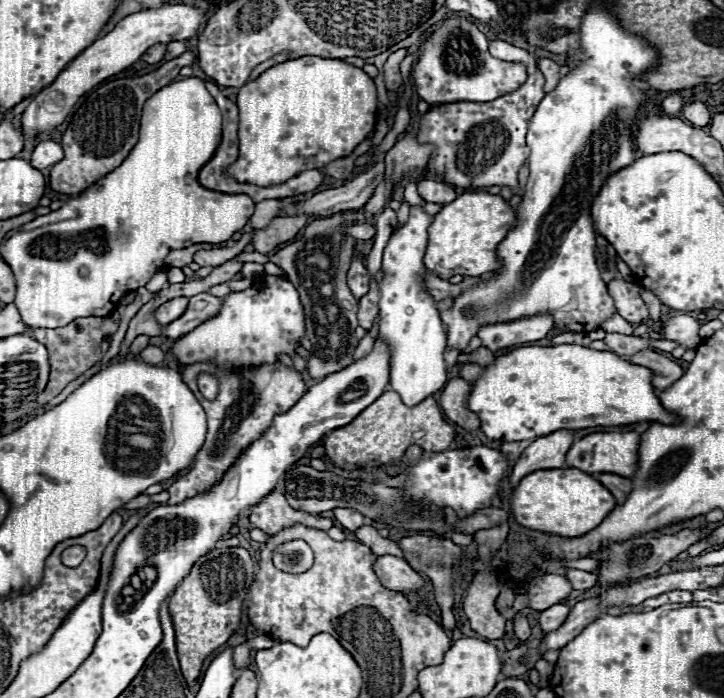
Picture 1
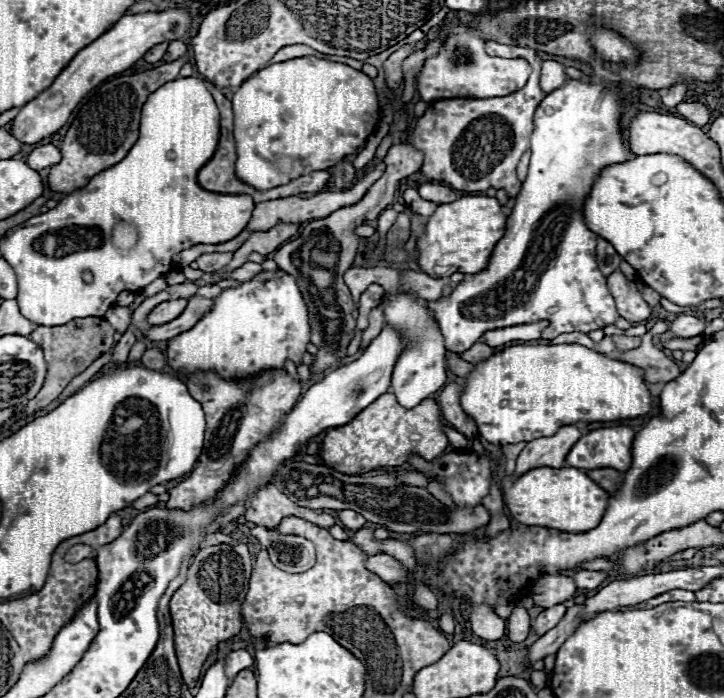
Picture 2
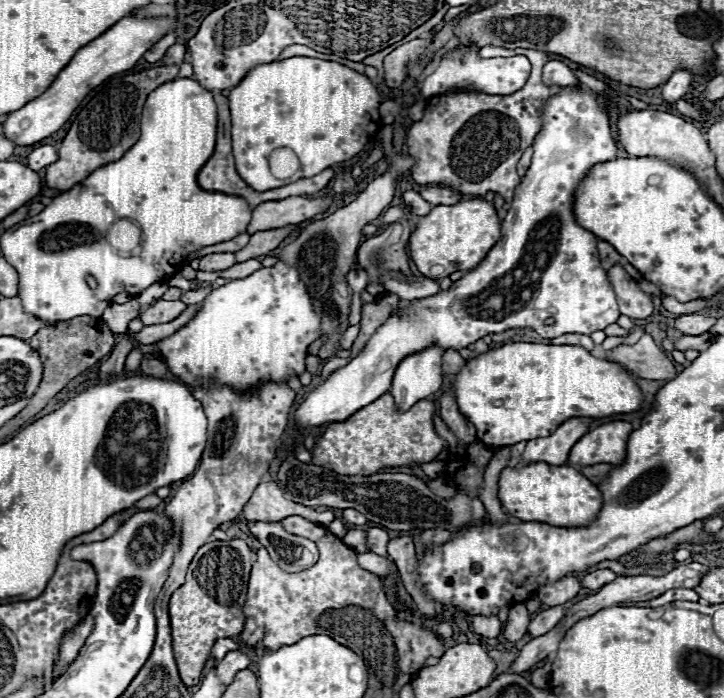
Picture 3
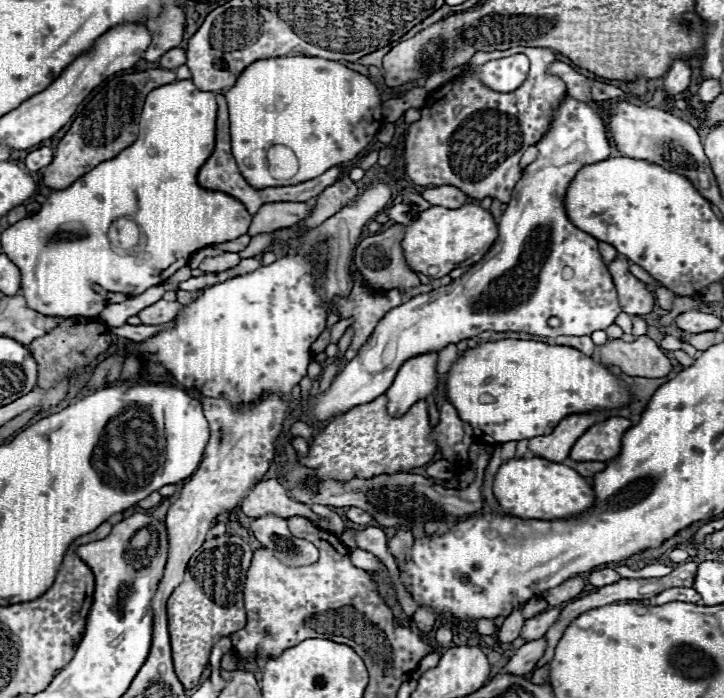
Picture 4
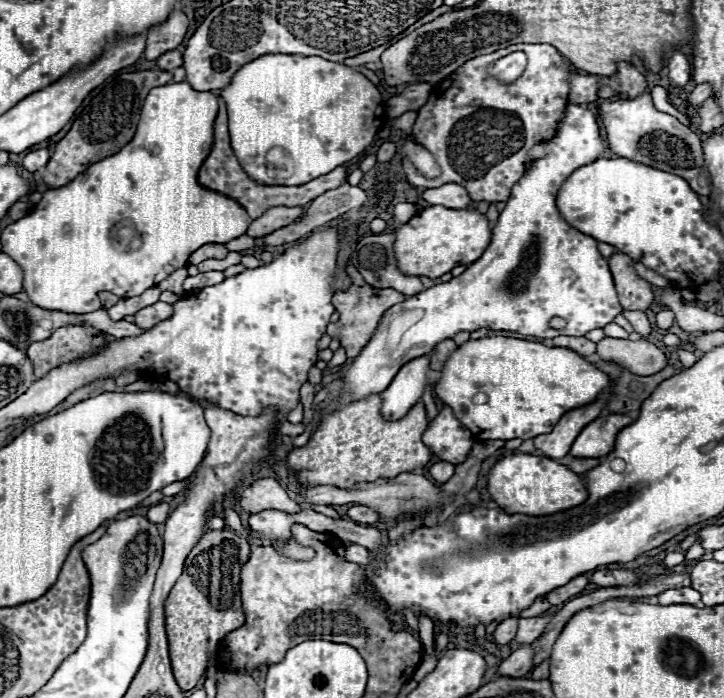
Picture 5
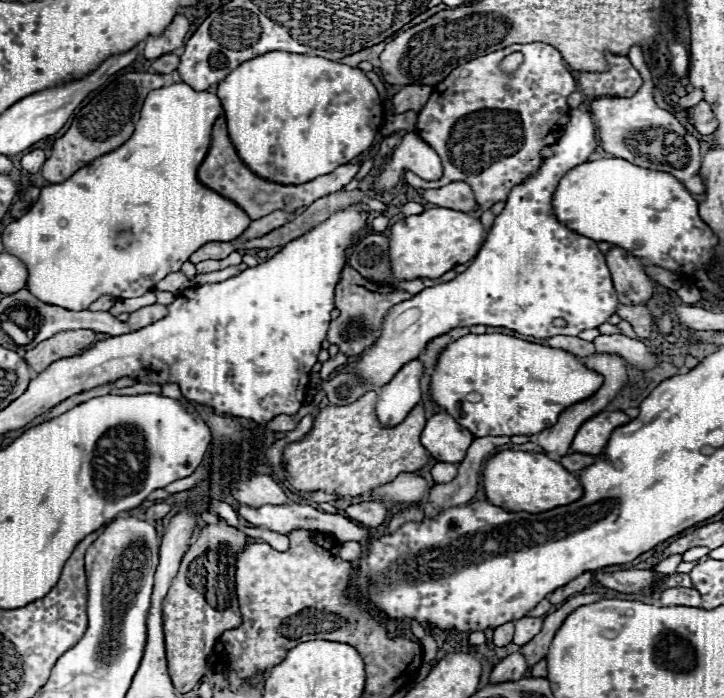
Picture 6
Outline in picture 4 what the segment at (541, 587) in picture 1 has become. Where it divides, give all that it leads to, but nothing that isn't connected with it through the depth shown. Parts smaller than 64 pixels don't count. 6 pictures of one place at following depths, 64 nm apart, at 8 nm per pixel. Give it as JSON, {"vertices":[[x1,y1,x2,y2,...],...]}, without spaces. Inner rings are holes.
{"vertices":[[574,576,570,580,566,580,564,584,556,586,556,588,550,588,548,592,542,592,542,598,550,604,550,606,560,606,572,598,576,598,586,586,586,580,580,578,580,576]]}

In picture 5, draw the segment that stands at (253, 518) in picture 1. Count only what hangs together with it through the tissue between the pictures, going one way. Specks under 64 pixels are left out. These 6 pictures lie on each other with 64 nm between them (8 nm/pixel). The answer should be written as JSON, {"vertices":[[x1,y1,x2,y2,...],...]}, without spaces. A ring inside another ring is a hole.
{"vertices":[[260,478,252,486,244,488,240,492,240,506,250,514,256,514,268,508,284,510,284,512,300,510,300,506,288,498,286,490,274,478]]}

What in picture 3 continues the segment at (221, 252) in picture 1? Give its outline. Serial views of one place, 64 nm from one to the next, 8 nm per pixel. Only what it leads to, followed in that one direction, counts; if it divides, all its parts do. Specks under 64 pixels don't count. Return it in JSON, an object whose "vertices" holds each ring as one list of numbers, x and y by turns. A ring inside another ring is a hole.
{"vertices":[[224,252,224,254,208,254,200,260,200,270,206,272,220,272,226,268,232,268,236,264,236,258,232,252]]}

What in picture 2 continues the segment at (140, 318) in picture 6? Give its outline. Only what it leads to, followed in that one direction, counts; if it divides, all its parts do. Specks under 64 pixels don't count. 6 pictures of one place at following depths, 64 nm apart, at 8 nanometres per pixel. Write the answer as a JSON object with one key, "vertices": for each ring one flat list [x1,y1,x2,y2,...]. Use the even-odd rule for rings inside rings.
{"vertices":[[180,298,180,300,168,300,168,302,162,302,158,304,148,316,146,316,146,322,150,326,156,326,156,324,166,324,168,320,174,320,176,316,180,316,180,312,184,312,188,300,186,298]]}

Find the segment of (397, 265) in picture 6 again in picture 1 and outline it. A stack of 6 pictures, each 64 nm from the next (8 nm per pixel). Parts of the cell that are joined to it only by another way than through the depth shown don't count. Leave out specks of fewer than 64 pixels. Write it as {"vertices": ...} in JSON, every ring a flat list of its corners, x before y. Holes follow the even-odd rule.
{"vertices":[[466,192,458,196,454,202,442,206,428,228,430,238,424,254,426,270,446,280,454,274,482,276,484,272,496,270,500,266,496,248,504,240,504,234,514,226,514,222,514,208,500,196,492,196,488,192]]}

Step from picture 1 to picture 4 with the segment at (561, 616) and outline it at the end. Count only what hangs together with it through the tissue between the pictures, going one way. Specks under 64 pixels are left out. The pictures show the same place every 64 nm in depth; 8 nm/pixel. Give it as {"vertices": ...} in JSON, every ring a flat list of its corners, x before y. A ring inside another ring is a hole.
{"vertices":[[548,608,546,612,534,616,534,618,528,618,524,620,524,626,522,626,522,632,520,632,520,638,524,638,526,642,528,640,538,640,540,636,546,634,546,630,556,622,560,614,560,608]]}

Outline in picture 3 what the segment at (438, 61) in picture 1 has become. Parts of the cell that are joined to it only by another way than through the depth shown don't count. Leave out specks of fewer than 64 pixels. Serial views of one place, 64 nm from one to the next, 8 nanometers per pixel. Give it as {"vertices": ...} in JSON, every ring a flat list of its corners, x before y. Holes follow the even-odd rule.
{"vertices":[[454,50,454,52,450,52,450,56,440,60,440,66,430,76,426,76,424,86,422,86,422,94,426,98,430,98,434,94,444,94,448,90,472,88,472,90,480,90,480,92,486,92,486,94,506,96,506,94,512,94,512,92,520,90,526,84,528,72,530,72,530,62,528,62,526,56,482,60,482,58,478,58,478,50,472,50,472,52]]}

